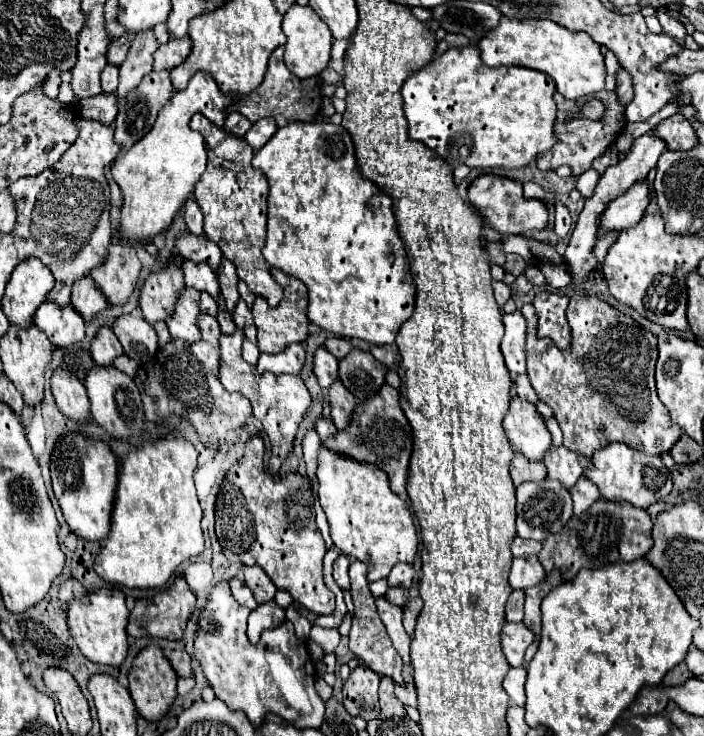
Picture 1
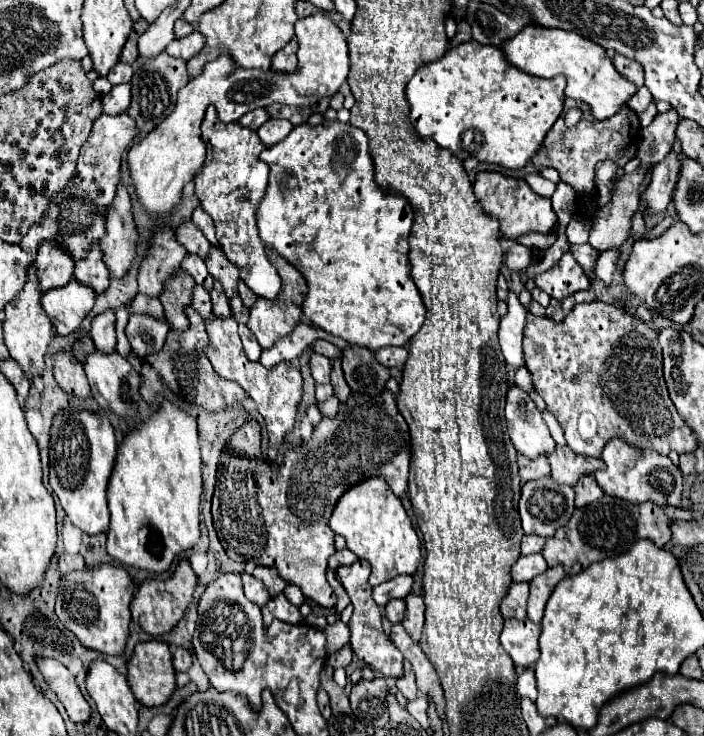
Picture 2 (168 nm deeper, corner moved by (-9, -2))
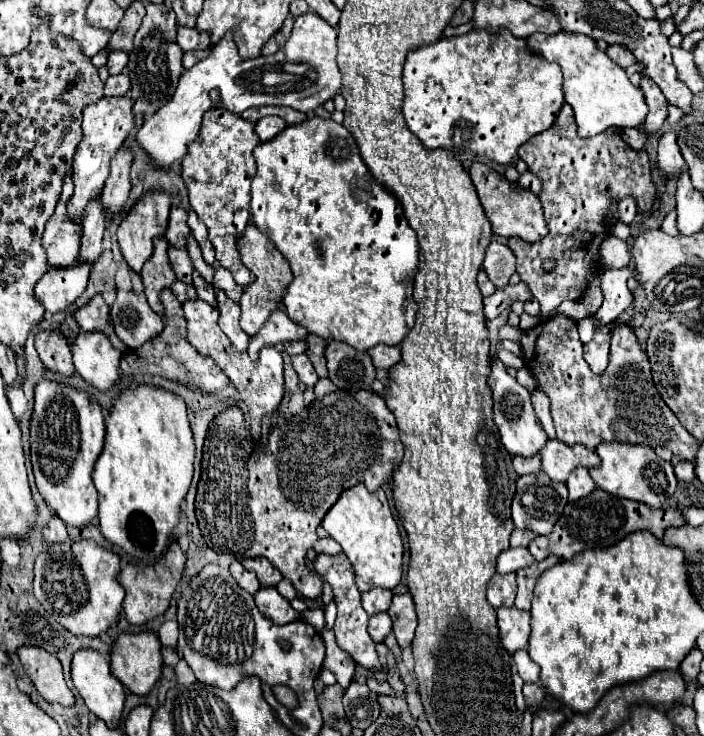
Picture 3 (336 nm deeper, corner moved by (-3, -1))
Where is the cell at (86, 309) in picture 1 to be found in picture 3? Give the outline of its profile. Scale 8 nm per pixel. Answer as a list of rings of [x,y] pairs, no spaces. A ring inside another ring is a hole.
[[[94,198],[84,216],[82,216],[82,240],[80,240],[80,264],[94,264],[102,254],[102,236],[104,236],[104,210],[98,198]]]

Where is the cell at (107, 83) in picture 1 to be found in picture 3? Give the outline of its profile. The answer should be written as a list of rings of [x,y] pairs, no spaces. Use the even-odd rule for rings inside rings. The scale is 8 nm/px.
[[[112,52],[110,56],[108,56],[108,72],[112,74],[112,76],[116,76],[116,74],[120,74],[122,70],[124,70],[124,66],[126,66],[126,62],[128,62],[128,54],[126,52]]]

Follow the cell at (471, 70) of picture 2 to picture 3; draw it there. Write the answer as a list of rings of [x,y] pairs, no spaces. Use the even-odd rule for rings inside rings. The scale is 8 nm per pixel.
[[[472,30],[468,34],[440,38],[436,44],[412,50],[406,56],[402,80],[402,116],[406,126],[426,148],[446,148],[454,154],[470,150],[496,164],[510,164],[518,148],[528,142],[528,138],[552,126],[564,104],[560,66],[544,62],[536,54],[528,54],[524,40],[512,36],[508,30],[500,30],[500,34]]]

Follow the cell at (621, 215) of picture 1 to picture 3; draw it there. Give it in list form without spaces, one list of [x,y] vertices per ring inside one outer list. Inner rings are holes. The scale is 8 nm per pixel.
[[[672,130],[662,134],[662,138],[660,138],[658,152],[656,152],[656,164],[658,164],[660,174],[666,176],[666,180],[676,176],[686,166],[682,154],[680,154],[680,148],[676,144],[676,134]]]

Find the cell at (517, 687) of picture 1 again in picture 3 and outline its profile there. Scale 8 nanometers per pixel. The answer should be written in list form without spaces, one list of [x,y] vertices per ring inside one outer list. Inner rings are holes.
[[[520,650],[516,656],[514,656],[514,662],[516,662],[516,668],[518,668],[518,674],[522,676],[524,682],[538,682],[538,666],[530,660],[528,652],[526,650]]]

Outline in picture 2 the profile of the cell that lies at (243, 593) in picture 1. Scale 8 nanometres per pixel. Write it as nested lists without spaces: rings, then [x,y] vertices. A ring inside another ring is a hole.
[[[240,573],[240,577],[242,577],[242,581],[244,581],[244,593],[246,593],[246,597],[248,597],[250,601],[258,603],[260,607],[266,605],[268,599],[270,599],[270,595],[268,595],[264,583],[258,581],[258,579],[254,579],[254,577],[248,575],[248,573]]]

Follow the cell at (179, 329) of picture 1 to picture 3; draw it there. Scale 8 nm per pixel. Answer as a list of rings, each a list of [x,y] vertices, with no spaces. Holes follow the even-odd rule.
[[[164,238],[154,242],[154,254],[144,264],[142,280],[144,280],[144,294],[148,298],[148,304],[156,314],[164,316],[164,306],[160,302],[160,292],[164,288],[170,288],[176,282],[176,274],[168,262],[168,242]]]

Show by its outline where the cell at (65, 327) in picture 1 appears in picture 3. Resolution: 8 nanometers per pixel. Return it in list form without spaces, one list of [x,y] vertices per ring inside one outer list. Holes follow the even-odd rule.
[[[76,264],[60,270],[50,268],[36,284],[36,298],[44,304],[46,312],[64,312],[84,294],[88,284],[88,272],[88,264]]]

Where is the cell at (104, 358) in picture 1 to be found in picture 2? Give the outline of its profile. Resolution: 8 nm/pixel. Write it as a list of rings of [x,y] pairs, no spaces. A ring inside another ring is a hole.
[[[106,309],[104,313],[100,313],[100,315],[96,315],[96,317],[92,319],[90,337],[94,339],[96,349],[100,349],[100,351],[104,351],[104,353],[110,353],[110,351],[116,349],[114,323],[116,323],[116,317],[114,317],[114,311],[112,311],[112,309]]]

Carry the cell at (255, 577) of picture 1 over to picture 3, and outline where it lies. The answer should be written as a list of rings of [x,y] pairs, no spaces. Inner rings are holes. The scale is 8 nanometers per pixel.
[[[248,558],[242,562],[246,570],[254,570],[258,580],[260,580],[260,586],[278,586],[278,582],[282,580],[282,574],[266,560],[266,558]]]

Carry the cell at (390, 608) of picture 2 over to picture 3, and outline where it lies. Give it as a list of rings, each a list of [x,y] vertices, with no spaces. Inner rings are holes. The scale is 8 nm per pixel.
[[[388,612],[372,614],[370,616],[370,624],[368,624],[368,632],[370,632],[374,642],[382,642],[384,636],[392,632],[392,618],[390,618],[390,614]]]

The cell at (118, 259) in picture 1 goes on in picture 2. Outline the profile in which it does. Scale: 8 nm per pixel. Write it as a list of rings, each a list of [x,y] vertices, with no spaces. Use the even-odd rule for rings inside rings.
[[[116,187],[116,197],[106,209],[106,233],[100,239],[106,267],[114,277],[124,277],[136,257],[136,227],[132,219],[132,201],[126,187]]]

